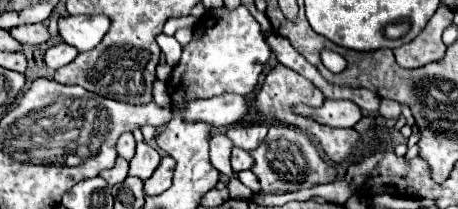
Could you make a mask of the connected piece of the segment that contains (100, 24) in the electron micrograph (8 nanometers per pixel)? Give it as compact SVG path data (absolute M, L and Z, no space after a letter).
M62 16L58 20L60 36L66 44L78 48L78 52L86 52L98 46L104 34L110 30L110 18L100 16Z

